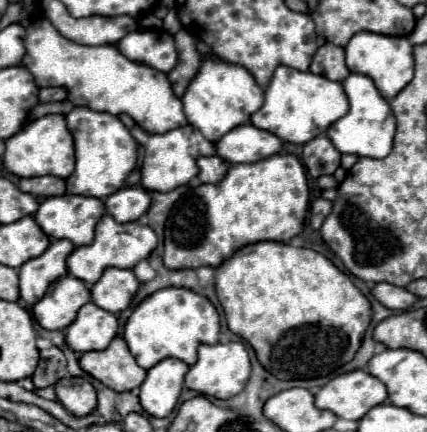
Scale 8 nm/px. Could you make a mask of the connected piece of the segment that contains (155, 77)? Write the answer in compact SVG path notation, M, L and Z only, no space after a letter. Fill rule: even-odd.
M38 17L26 27L24 43L26 53L22 65L32 73L36 85L64 87L74 105L90 105L94 111L106 111L112 115L126 113L148 133L166 133L166 129L176 129L178 125L188 123L182 111L182 101L174 97L166 73L122 57L114 45L78 45L62 37L46 17Z

